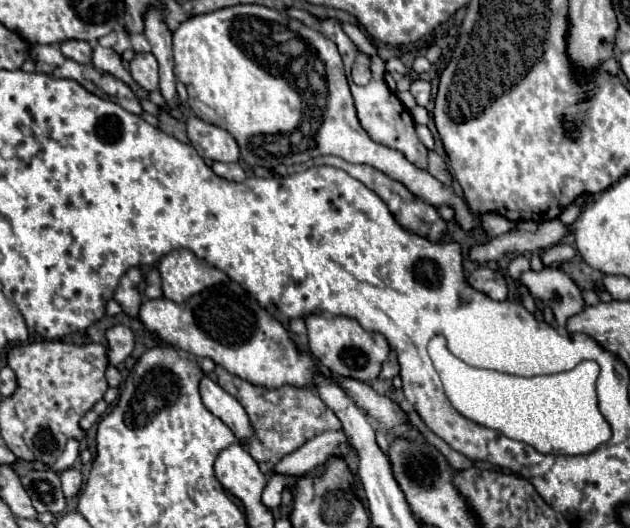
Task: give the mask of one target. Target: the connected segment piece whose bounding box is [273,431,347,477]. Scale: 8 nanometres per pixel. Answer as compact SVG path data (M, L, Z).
M323 431L309 439L303 447L299 447L293 455L287 455L277 467L273 469L275 473L285 473L285 475L303 475L311 471L317 465L323 465L329 455L339 453L339 445L345 443L345 431Z

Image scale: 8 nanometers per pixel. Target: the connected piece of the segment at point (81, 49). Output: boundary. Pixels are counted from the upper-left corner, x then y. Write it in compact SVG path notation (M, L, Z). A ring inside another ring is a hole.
M65 41L61 43L61 53L81 65L91 63L91 45L87 41Z

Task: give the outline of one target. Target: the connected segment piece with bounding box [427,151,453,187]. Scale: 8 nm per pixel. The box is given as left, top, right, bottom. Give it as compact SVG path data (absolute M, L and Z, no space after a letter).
M429 151L429 167L427 167L427 171L429 171L435 179L439 179L441 183L445 183L445 185L451 187L451 183L453 183L451 173L449 173L445 161L443 161L437 153L433 153L433 151Z

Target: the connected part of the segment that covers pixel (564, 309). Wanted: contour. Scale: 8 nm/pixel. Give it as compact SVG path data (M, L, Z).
M543 267L541 271L525 271L519 275L517 287L525 287L535 299L541 299L555 315L555 321L565 327L565 321L579 313L585 303L579 287L561 269Z

